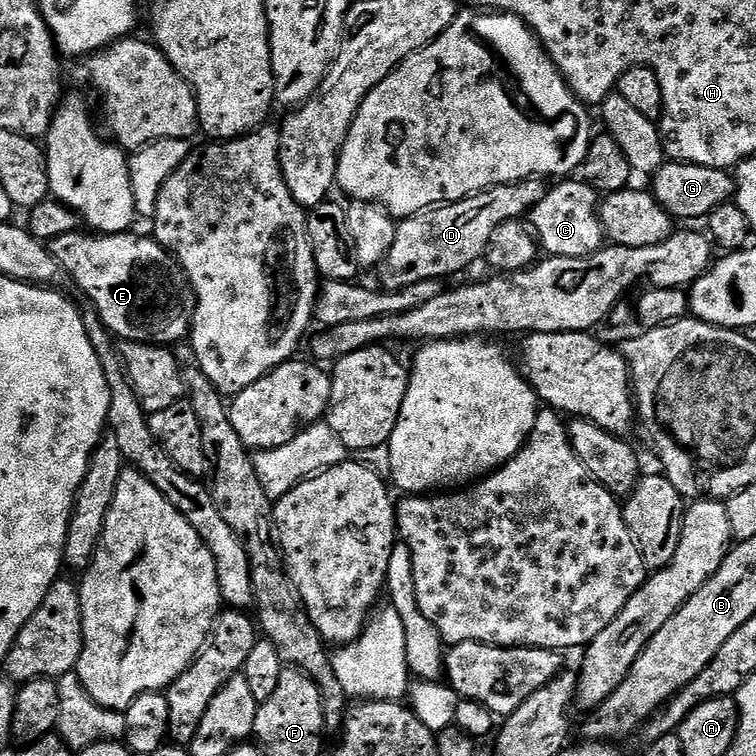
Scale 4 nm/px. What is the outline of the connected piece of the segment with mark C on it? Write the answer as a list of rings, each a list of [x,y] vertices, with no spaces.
[[[564,178],[553,183],[546,198],[542,198],[542,202],[532,208],[530,227],[548,256],[586,258],[606,244],[604,227],[600,221],[598,193],[582,178]]]

